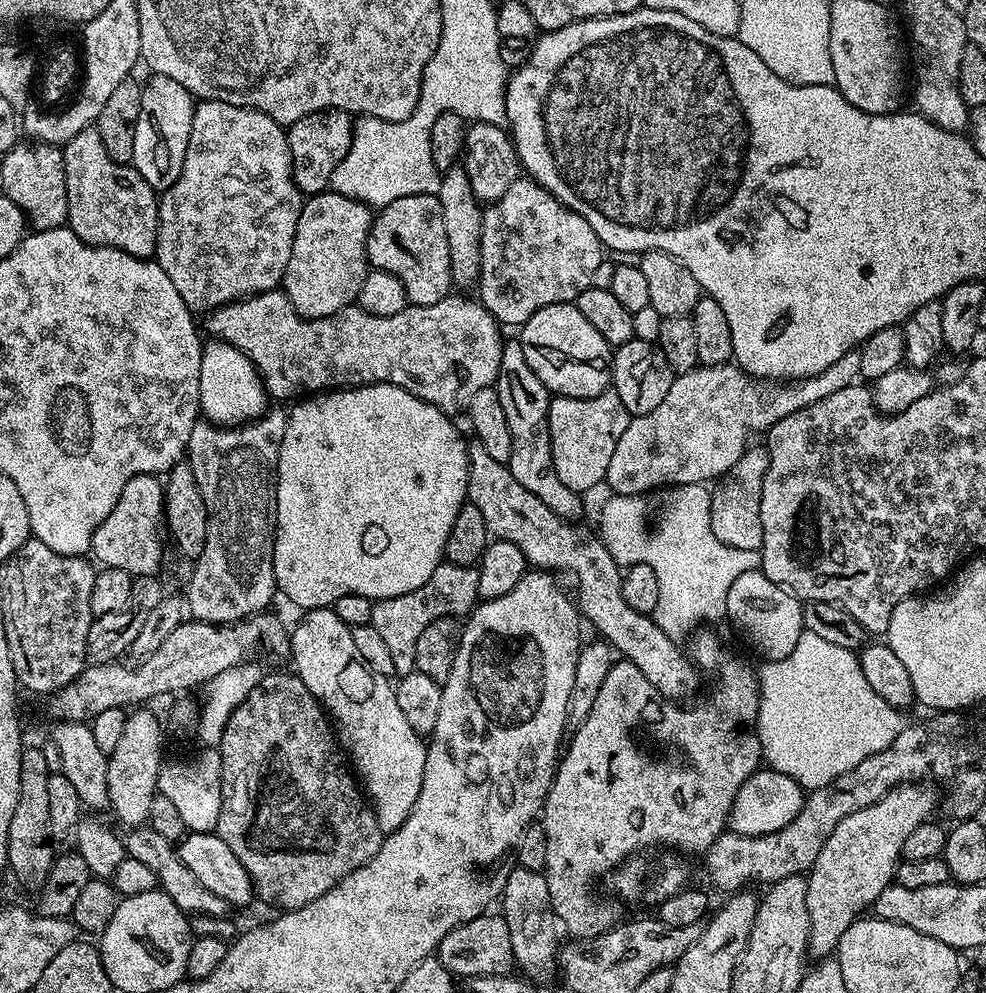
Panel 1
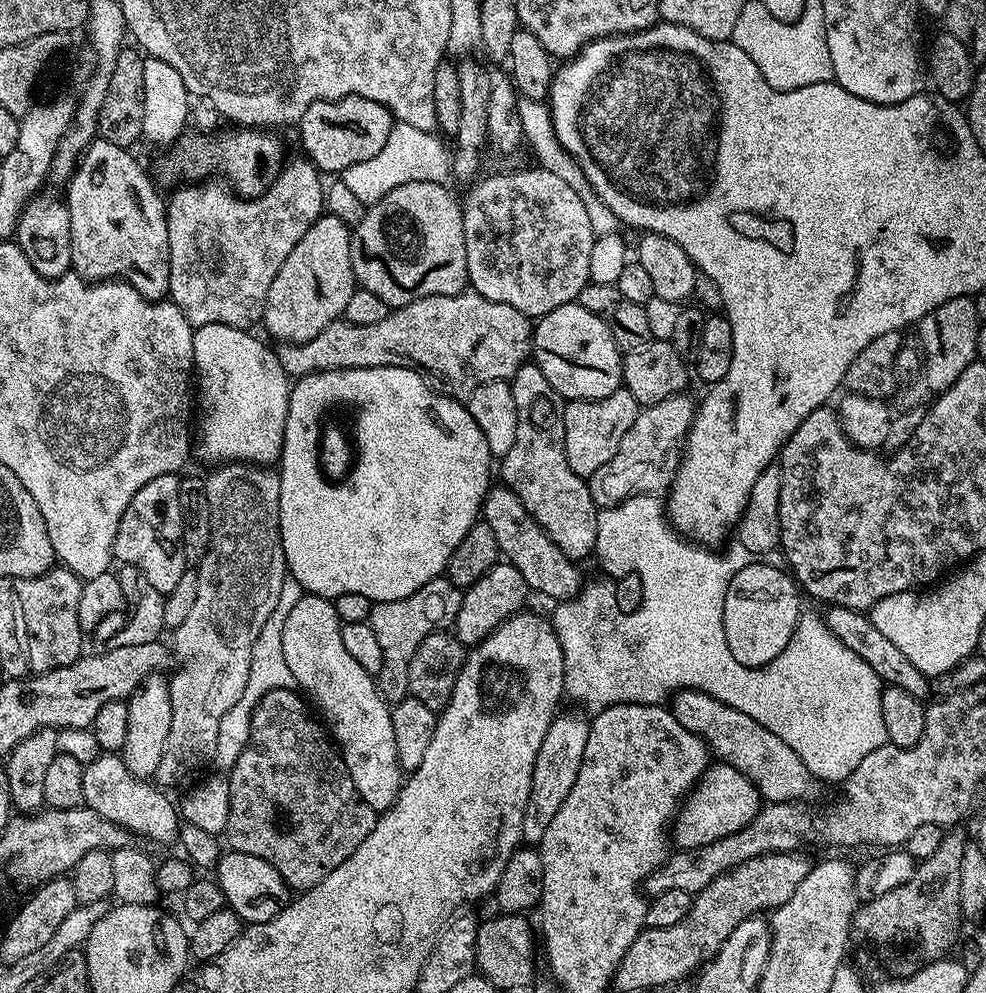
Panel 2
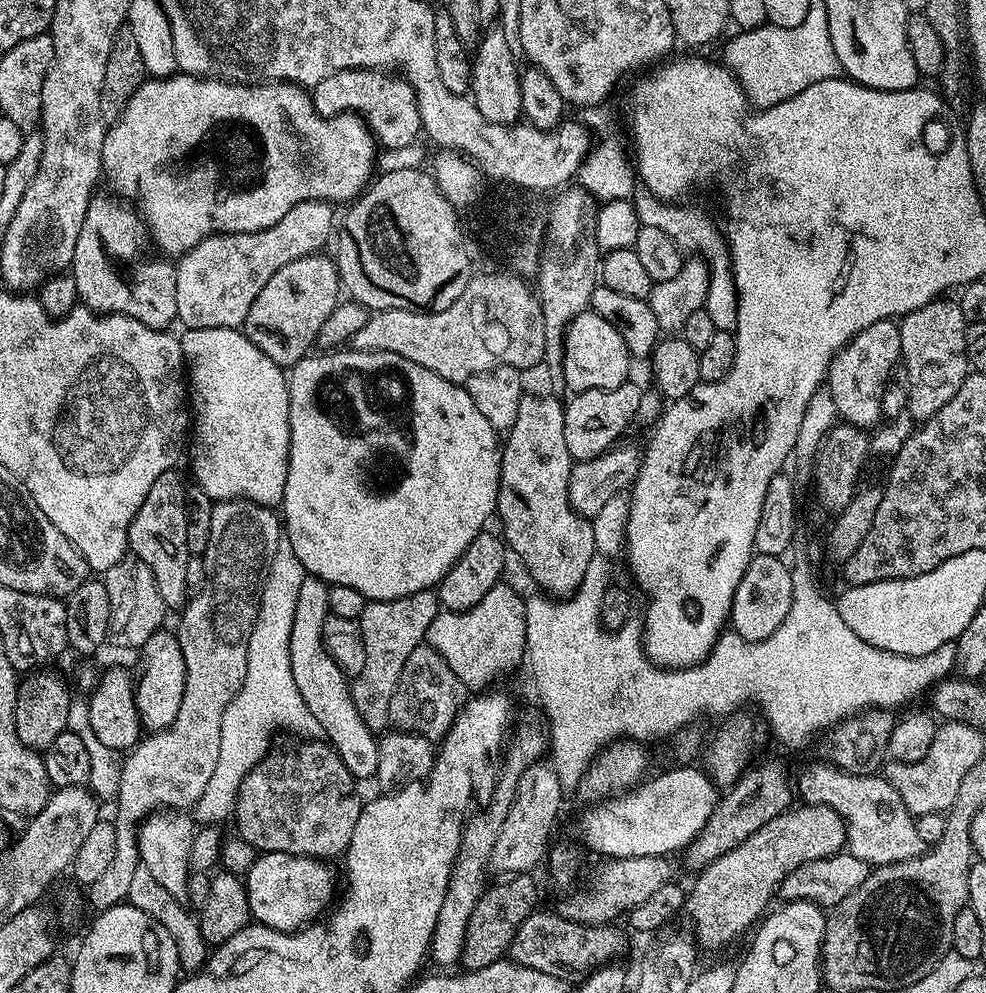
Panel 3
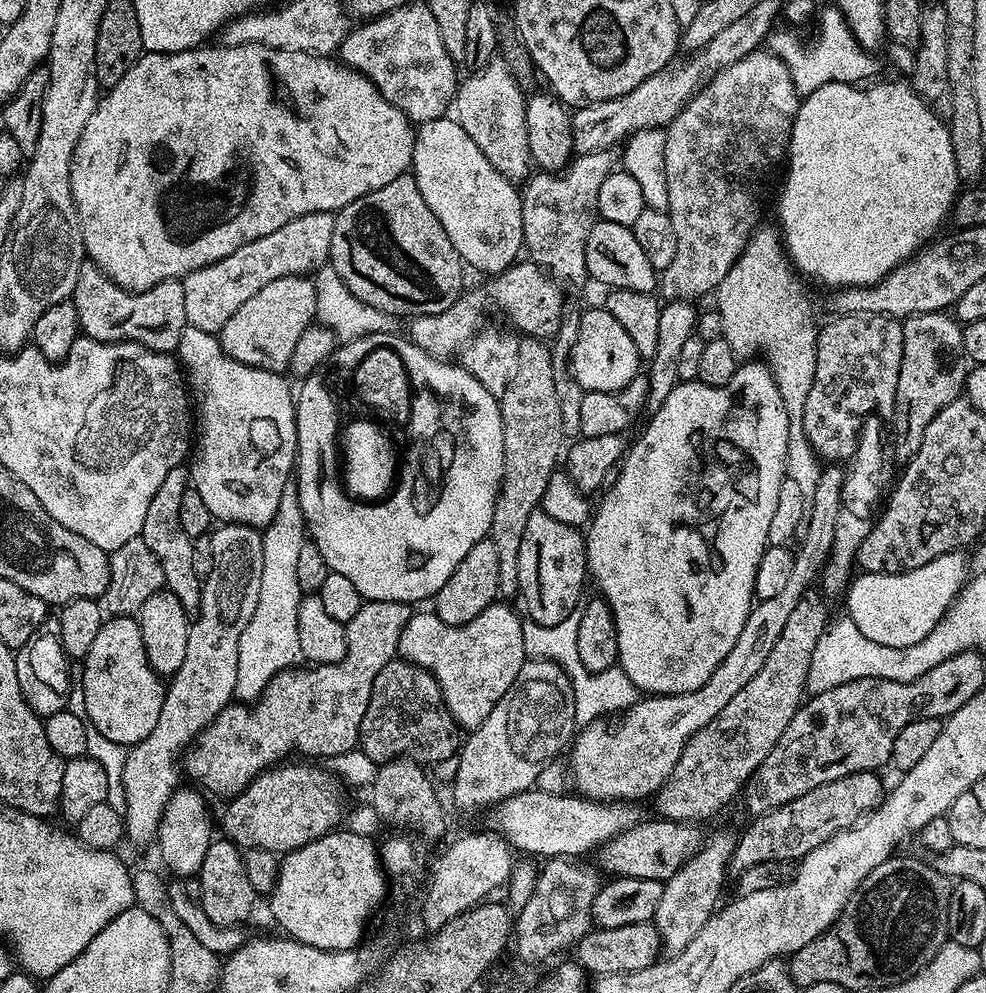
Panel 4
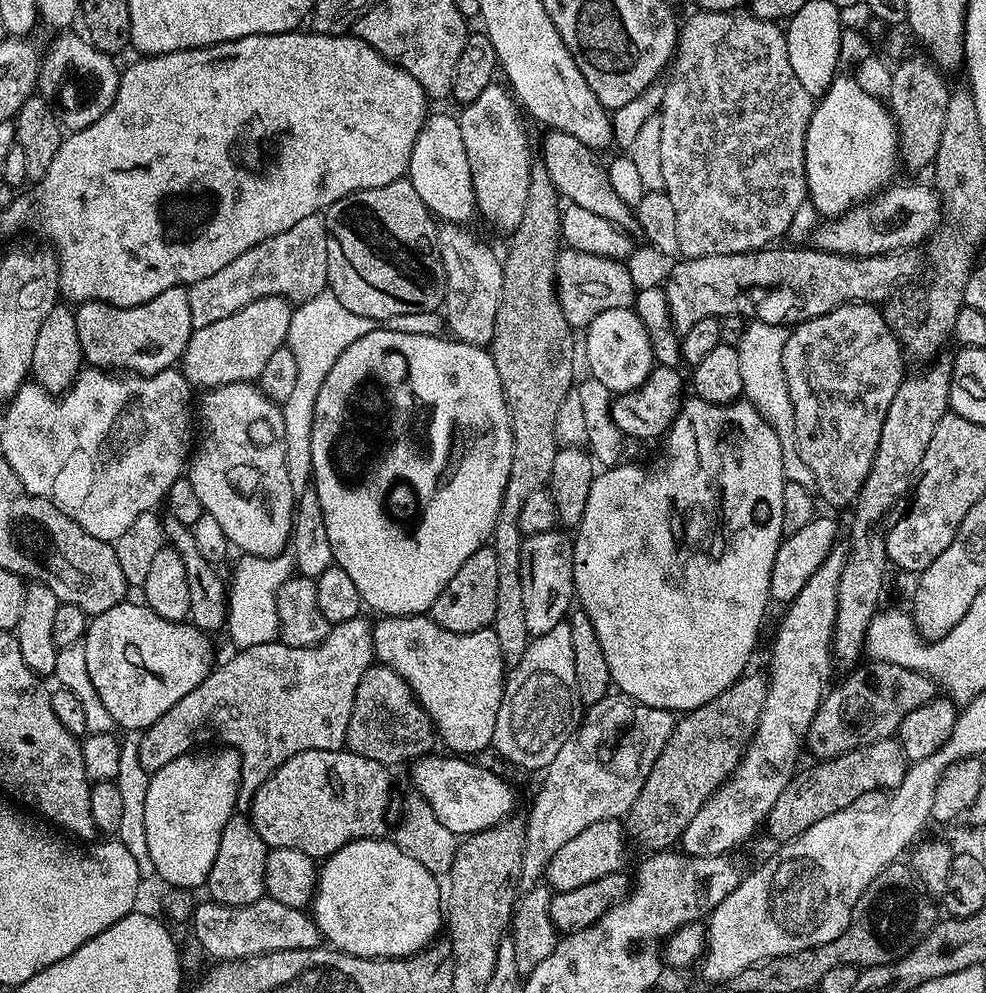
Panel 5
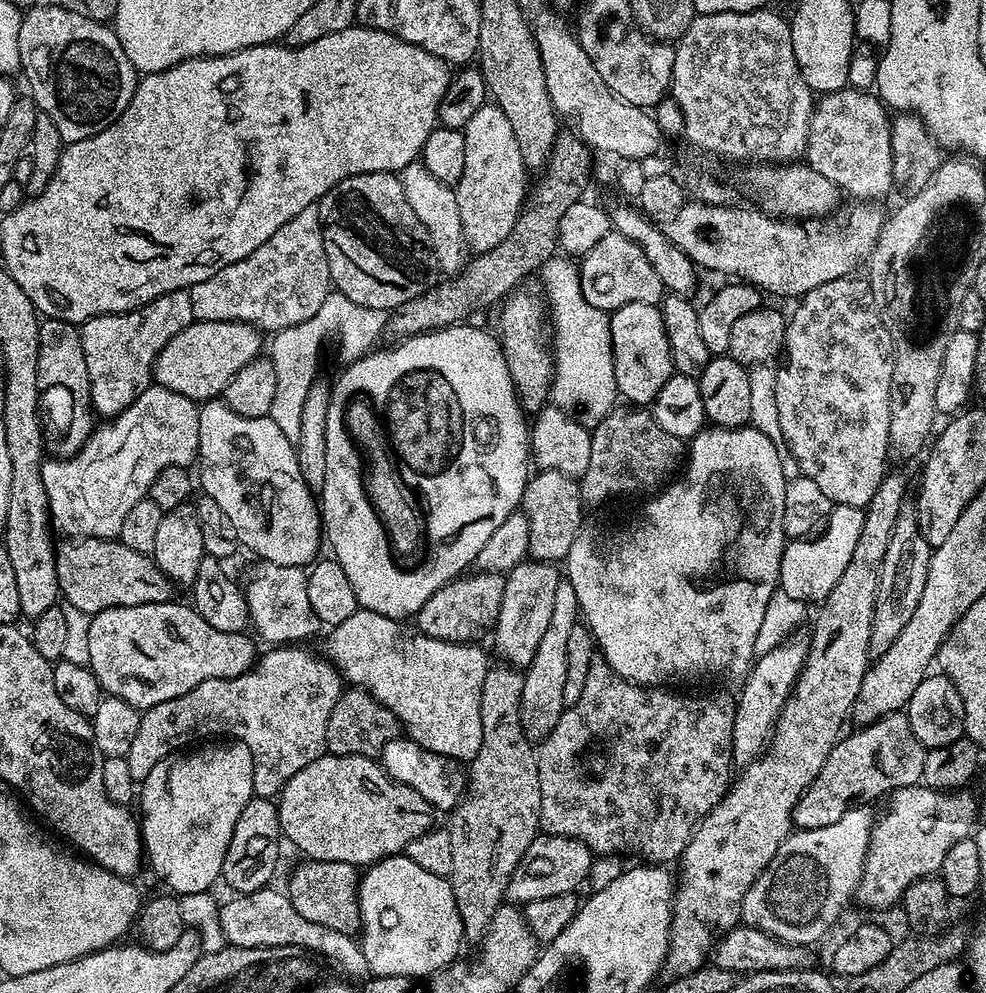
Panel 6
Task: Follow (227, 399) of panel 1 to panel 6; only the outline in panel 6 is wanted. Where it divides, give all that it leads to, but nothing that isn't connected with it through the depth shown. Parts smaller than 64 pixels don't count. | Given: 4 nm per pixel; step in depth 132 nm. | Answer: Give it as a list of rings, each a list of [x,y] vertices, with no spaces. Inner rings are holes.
[[[223,399],[205,400],[199,405],[199,410],[198,438],[200,439],[200,447],[198,449],[198,455],[200,455],[200,476],[198,472],[198,484],[199,487],[200,484],[204,487],[201,488],[203,495],[214,498],[214,502],[218,502],[218,506],[222,506],[222,511],[226,513],[226,518],[230,518],[231,524],[234,526],[237,541],[243,547],[245,544],[254,555],[260,556],[256,558],[259,558],[263,562],[274,562],[278,566],[304,568],[305,566],[311,565],[317,559],[318,553],[316,551],[319,550],[320,544],[322,548],[321,505],[318,503],[313,489],[306,486],[306,478],[302,478],[302,470],[298,470],[296,445],[288,441],[286,434],[282,434],[282,430],[278,430],[278,426],[274,426],[274,422],[267,415],[262,418],[242,418],[242,414],[234,414],[234,410],[227,408]]]

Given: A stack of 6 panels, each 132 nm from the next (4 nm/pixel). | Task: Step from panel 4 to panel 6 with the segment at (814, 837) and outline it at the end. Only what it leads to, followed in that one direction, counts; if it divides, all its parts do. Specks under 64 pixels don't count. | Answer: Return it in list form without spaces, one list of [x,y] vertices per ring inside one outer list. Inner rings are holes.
[[[903,711],[891,712],[883,716],[881,720],[875,720],[872,724],[863,725],[859,730],[852,731],[856,732],[850,733],[849,731],[836,743],[834,750],[830,750],[830,758],[826,758],[826,766],[818,770],[818,778],[814,778],[814,782],[810,782],[810,786],[802,794],[792,815],[793,825],[797,829],[818,830],[822,826],[831,826],[857,802],[864,802],[860,800],[876,800],[879,796],[884,798],[895,792],[897,788],[921,783],[926,749],[922,746],[922,742],[918,742],[907,715]]]

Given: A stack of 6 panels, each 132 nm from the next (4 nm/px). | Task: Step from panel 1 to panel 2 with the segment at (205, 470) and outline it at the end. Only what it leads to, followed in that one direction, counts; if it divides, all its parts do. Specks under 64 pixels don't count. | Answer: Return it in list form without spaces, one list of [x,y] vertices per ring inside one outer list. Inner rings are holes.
[[[224,462],[213,468],[216,469],[204,480],[206,502],[210,506],[210,546],[198,566],[198,595],[190,615],[171,633],[170,639],[178,667],[168,682],[172,707],[170,734],[155,774],[161,785],[182,783],[191,772],[198,771],[207,760],[209,763],[215,757],[218,726],[222,726],[226,710],[230,710],[230,706],[242,698],[242,690],[246,690],[256,639],[262,634],[262,626],[266,626],[266,618],[274,614],[278,594],[282,594],[282,582],[286,579],[280,533],[279,475],[271,467],[247,462]]]

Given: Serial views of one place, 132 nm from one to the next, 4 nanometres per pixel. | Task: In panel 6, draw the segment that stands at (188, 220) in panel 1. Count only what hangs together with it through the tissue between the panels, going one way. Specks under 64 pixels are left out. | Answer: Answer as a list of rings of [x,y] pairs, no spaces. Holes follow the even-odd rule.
[[[313,206],[294,214],[286,226],[266,238],[254,254],[246,254],[234,266],[222,266],[218,274],[187,289],[193,321],[242,322],[257,330],[275,334],[288,326],[298,326],[326,302],[333,287],[326,258],[324,235],[320,229],[320,210]]]

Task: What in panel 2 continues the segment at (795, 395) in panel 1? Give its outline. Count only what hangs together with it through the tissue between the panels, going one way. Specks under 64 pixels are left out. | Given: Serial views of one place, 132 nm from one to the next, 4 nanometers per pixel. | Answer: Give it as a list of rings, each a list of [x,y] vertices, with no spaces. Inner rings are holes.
[[[688,394],[662,398],[662,402],[641,407],[638,418],[634,418],[634,426],[626,430],[626,438],[622,438],[614,458],[610,458],[602,470],[594,470],[594,474],[587,477],[590,498],[594,498],[597,509],[626,504],[672,487],[697,407],[697,401],[692,401]]]

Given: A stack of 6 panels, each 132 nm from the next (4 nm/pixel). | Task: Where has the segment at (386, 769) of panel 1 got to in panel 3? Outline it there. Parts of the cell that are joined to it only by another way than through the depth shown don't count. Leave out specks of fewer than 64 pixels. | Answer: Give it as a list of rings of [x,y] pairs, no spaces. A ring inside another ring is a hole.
[[[305,575],[294,606],[294,626],[290,626],[290,670],[294,674],[298,694],[302,694],[302,702],[306,702],[306,710],[318,718],[327,743],[335,748],[342,762],[346,762],[346,770],[350,770],[357,781],[371,781],[378,770],[380,746],[377,737],[358,714],[349,677],[345,676],[338,662],[330,658],[322,642],[322,626],[330,615],[328,589],[329,585],[316,576]]]

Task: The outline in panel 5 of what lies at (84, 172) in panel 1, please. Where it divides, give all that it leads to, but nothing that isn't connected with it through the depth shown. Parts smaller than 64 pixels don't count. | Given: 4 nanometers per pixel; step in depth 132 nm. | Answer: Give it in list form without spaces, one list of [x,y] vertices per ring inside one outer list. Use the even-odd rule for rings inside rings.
[[[184,286],[162,290],[158,298],[150,298],[150,302],[129,308],[119,308],[101,300],[86,300],[75,309],[75,313],[78,322],[78,342],[82,346],[82,354],[91,367],[101,370],[128,369],[141,376],[152,376],[158,370],[157,365],[144,364],[140,356],[128,356],[127,350],[116,348],[112,340],[132,340],[136,348],[142,347],[144,340],[165,340],[166,343],[176,347],[177,353],[182,354],[194,331],[190,322],[188,288]]]

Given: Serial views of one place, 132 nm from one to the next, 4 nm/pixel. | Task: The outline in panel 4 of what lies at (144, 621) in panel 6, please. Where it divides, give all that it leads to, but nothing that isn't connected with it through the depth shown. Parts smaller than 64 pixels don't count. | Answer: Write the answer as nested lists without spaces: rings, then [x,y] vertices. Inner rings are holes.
[[[130,616],[105,619],[82,664],[87,723],[102,734],[102,738],[110,738],[110,742],[125,746],[142,742],[158,722],[166,684],[146,658],[139,623]]]

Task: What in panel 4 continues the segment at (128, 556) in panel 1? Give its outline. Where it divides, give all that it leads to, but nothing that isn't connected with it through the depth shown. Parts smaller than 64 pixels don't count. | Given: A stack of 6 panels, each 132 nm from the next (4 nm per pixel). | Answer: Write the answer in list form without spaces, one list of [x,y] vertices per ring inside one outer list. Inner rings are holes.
[[[181,466],[170,470],[162,481],[162,486],[154,493],[154,499],[150,501],[150,507],[146,509],[146,522],[142,522],[140,535],[144,537],[146,546],[150,546],[154,558],[162,562],[162,574],[164,575],[164,588],[182,602],[182,610],[190,618],[195,618],[200,612],[200,589],[202,577],[194,570],[194,546],[193,537],[182,530],[181,507],[182,494],[190,487],[190,472],[187,467]]]

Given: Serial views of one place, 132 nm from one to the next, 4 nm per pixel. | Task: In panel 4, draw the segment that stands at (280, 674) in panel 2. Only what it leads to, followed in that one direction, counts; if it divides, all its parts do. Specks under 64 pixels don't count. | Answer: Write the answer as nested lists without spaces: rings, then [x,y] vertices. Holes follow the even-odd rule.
[[[290,478],[282,486],[282,499],[274,518],[262,529],[262,590],[242,638],[238,638],[238,682],[235,699],[255,702],[279,672],[295,668],[304,660],[298,642],[298,606],[302,593],[298,586],[298,550],[306,542],[306,525],[298,502],[298,486]]]

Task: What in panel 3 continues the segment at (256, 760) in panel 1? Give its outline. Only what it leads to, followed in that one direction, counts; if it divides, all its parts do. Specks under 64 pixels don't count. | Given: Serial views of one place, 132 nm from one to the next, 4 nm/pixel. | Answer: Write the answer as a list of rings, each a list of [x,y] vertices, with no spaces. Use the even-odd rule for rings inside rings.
[[[299,738],[300,740],[284,740],[273,743],[269,747],[268,752],[254,766],[254,770],[250,770],[250,774],[246,774],[246,778],[242,782],[242,786],[238,790],[238,798],[236,799],[236,807],[234,809],[234,821],[236,820],[235,835],[240,836],[250,846],[254,846],[257,853],[265,852],[281,852],[282,854],[294,854],[295,856],[313,856],[315,860],[325,862],[331,861],[331,856],[343,857],[348,851],[350,842],[354,838],[354,825],[358,822],[358,814],[362,807],[362,799],[356,793],[358,787],[357,781],[350,774],[350,770],[346,770],[346,762],[342,762],[342,758],[336,753],[335,748],[323,739],[309,740],[307,738]]]

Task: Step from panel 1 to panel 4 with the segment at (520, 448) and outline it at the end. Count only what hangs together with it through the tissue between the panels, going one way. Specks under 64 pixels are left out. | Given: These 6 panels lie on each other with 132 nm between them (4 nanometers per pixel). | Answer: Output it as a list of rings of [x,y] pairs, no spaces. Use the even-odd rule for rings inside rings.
[[[537,510],[534,514],[530,514],[530,522],[526,522],[526,534],[522,534],[522,546],[518,546],[518,582],[520,583],[519,599],[524,599],[527,615],[534,615],[536,619],[543,621],[543,625],[557,625],[568,614],[576,608],[581,607],[584,592],[584,580],[589,579],[588,575],[588,545],[586,536],[580,528],[574,526],[566,526],[566,522],[558,522],[554,518],[550,518],[550,514],[546,514],[543,510]]]

